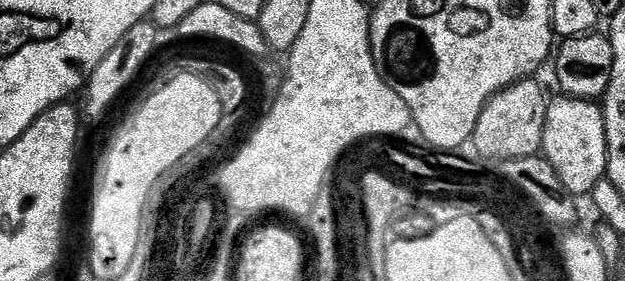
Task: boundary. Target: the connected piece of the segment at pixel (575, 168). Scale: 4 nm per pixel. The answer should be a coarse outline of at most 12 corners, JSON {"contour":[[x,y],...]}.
{"contour":[[549,99],[543,158],[574,197],[609,170],[605,113]]}

